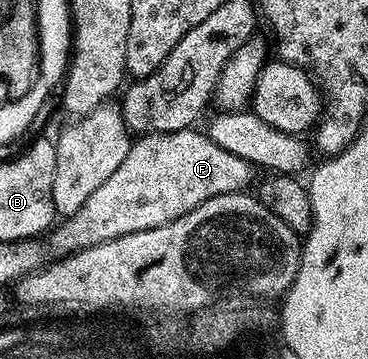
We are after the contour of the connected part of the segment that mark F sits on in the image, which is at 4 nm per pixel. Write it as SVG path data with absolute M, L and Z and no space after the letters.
M185 128L179 132L157 132L152 136L135 139L124 162L116 166L112 178L108 178L108 182L104 182L104 186L100 186L92 194L92 198L88 198L88 202L80 206L80 210L65 217L61 221L62 225L59 223L49 233L50 252L53 255L51 257L65 258L82 248L91 248L112 238L120 238L124 234L136 234L140 230L152 230L156 226L164 226L173 220L181 220L192 210L196 210L196 206L208 202L208 198L249 189L251 187L249 184L255 183L255 166L244 158L222 149L216 142L210 140L205 131L198 131L194 128Z

